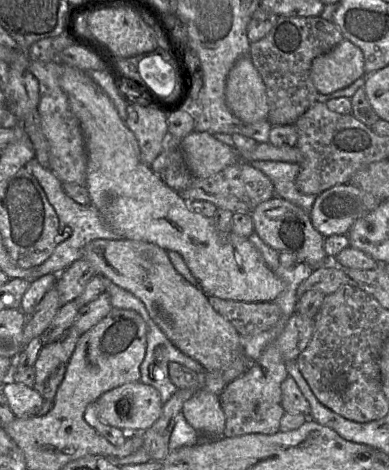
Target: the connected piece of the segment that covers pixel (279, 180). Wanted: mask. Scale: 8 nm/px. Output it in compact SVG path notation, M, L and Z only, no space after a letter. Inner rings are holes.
M253 160L249 163L272 181L274 196L292 202L309 214L317 195L305 195L296 188L295 179L300 171L299 164L269 160Z

